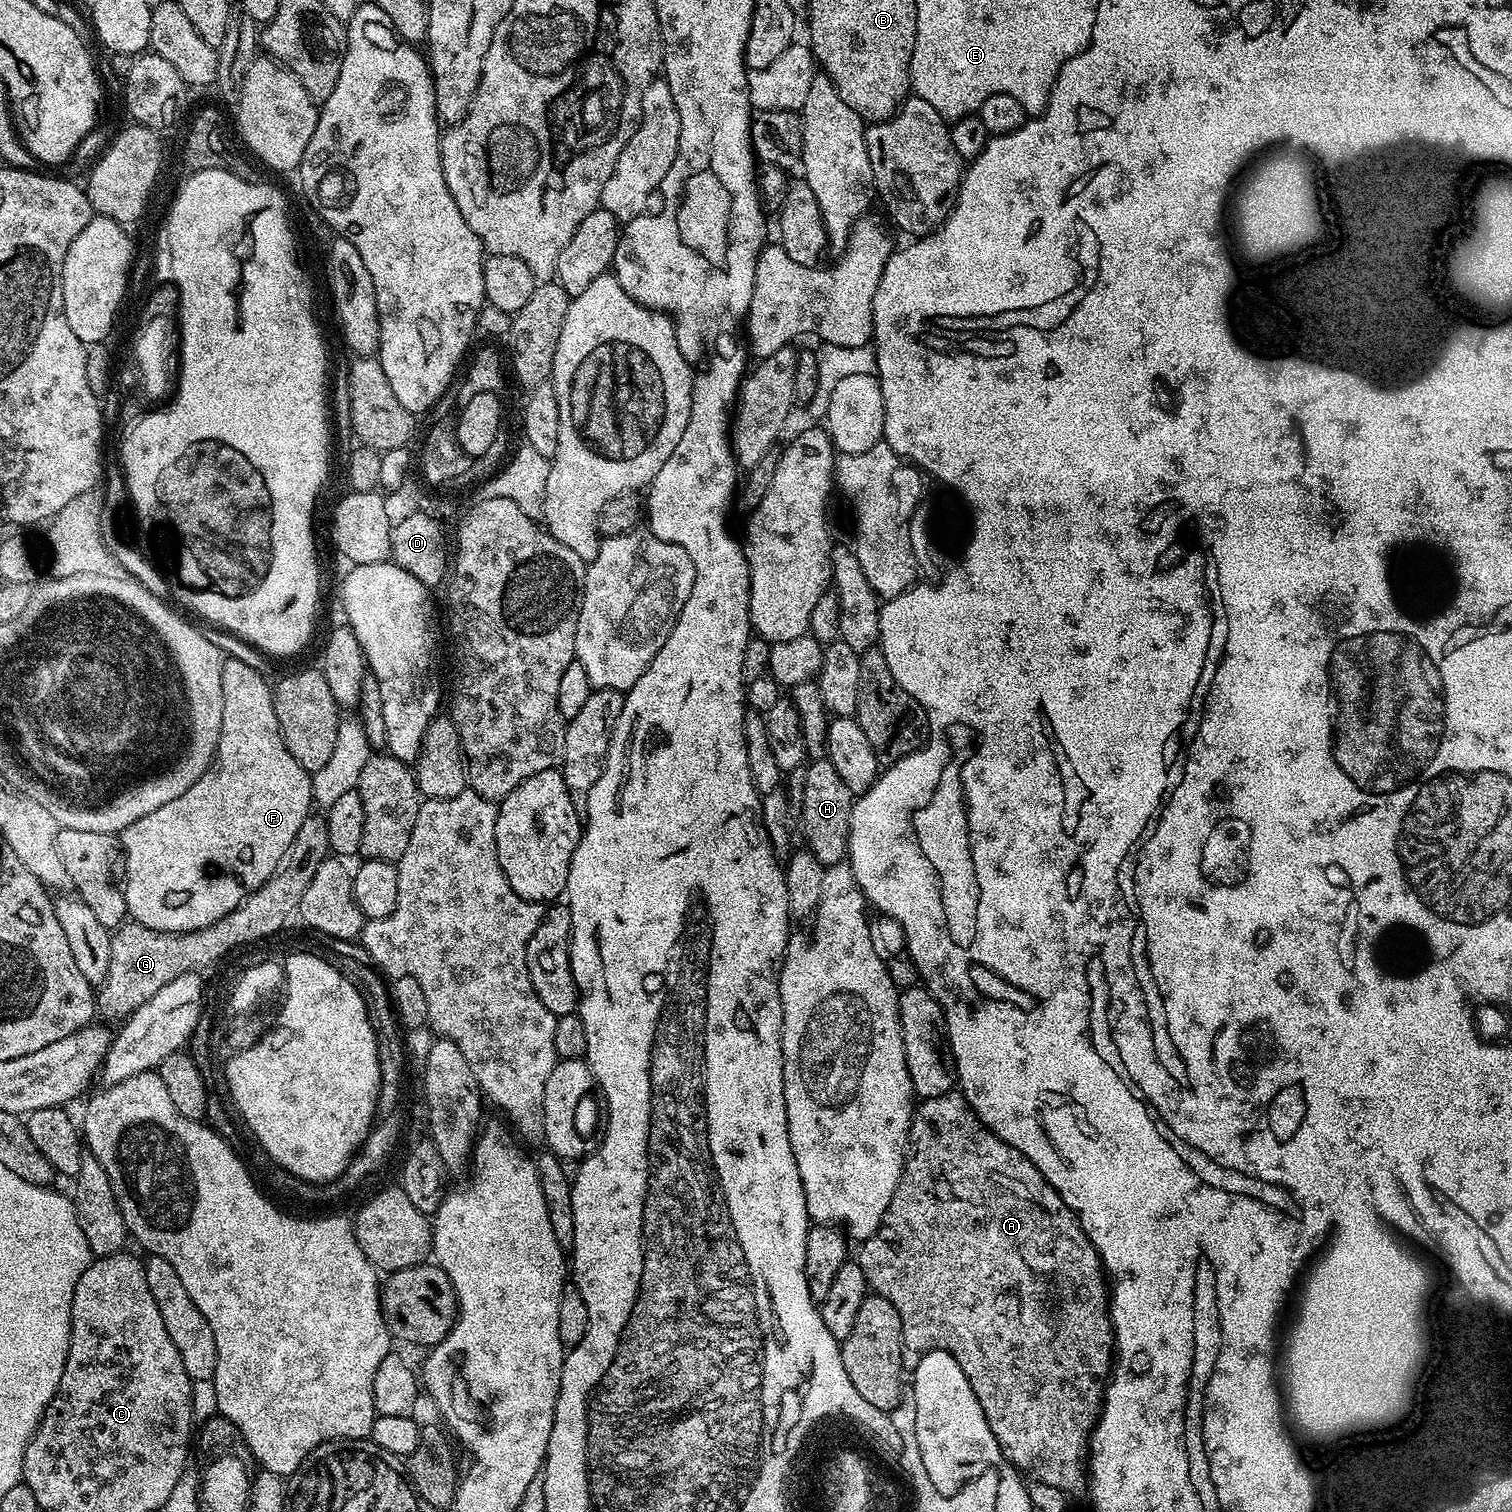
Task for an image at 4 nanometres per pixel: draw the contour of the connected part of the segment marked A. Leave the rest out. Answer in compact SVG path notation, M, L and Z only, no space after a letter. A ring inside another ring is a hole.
M953 1090L939 1096L938 1098L930 1098L929 1100L920 1100L915 1105L912 1113L912 1125L908 1131L908 1151L904 1158L904 1169L902 1170L902 1178L898 1182L898 1190L894 1190L894 1198L890 1198L890 1206L886 1210L886 1214L882 1218L882 1222L878 1226L878 1230L868 1240L863 1241L859 1245L860 1256L858 1262L862 1266L862 1274L866 1274L868 1279L868 1287L875 1295L884 1296L894 1306L894 1310L898 1310L898 1318L902 1322L902 1338L904 1344L904 1366L905 1369L911 1370L918 1366L918 1362L928 1352L934 1350L942 1350L949 1352L956 1359L958 1366L968 1379L972 1381L972 1389L978 1398L978 1402L984 1411L984 1417L988 1423L988 1428L994 1434L994 1438L1000 1447L1000 1455L1011 1467L1025 1477L1031 1478L1040 1484L1052 1486L1059 1489L1064 1494L1076 1492L1080 1487L1085 1487L1086 1484L1086 1453L1090 1448L1090 1437L1092 1429L1096 1426L1096 1421L1102 1407L1104 1398L1104 1390L1106 1387L1105 1381L1112 1375L1114 1367L1114 1345L1116 1336L1112 1332L1112 1314L1110 1311L1110 1284L1106 1279L1106 1269L1103 1260L1096 1252L1095 1246L1090 1242L1090 1238L1084 1233L1084 1227L1077 1220L1075 1212L1069 1210L1062 1202L1062 1198L1057 1192L1044 1181L1044 1175L1038 1170L1038 1166L1034 1166L1034 1162L1030 1162L1030 1158L1026 1158L1017 1148L1010 1146L1006 1142L1002 1142L1002 1138L994 1135L982 1121L976 1117L974 1110L964 1100L963 1095L959 1091Z

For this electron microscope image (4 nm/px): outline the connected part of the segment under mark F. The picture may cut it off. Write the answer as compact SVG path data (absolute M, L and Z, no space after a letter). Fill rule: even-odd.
M225 659L222 663L222 726L212 763L201 772L199 778L190 786L190 790L186 790L186 794L174 798L174 802L166 802L166 806L158 806L154 814L146 814L146 818L138 818L138 822L126 826L124 831L119 833L118 844L122 849L122 860L124 856L122 891L126 898L128 916L135 923L159 932L197 932L200 928L218 922L218 918L230 914L230 910L237 908L251 892L258 890L258 886L266 882L266 878L270 878L270 874L274 874L274 866L282 862L282 854L286 854L286 846L294 842L294 834L298 834L298 826L302 826L302 822L313 811L312 777L297 762L294 754L290 754L282 738L272 694L273 689L270 684L264 681L263 674L254 665L247 664L244 660Z

